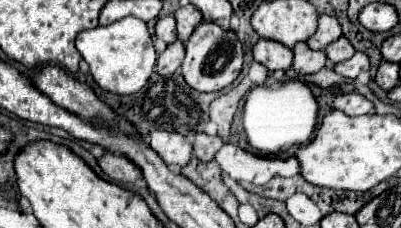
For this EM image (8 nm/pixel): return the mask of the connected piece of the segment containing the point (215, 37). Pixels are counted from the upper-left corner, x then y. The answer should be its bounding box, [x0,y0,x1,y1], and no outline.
[182,22,242,92]

